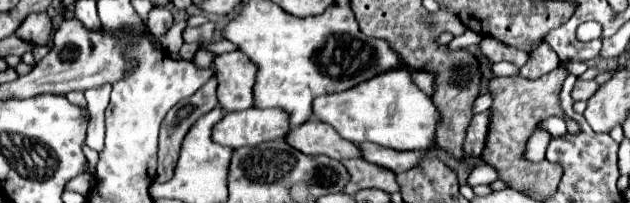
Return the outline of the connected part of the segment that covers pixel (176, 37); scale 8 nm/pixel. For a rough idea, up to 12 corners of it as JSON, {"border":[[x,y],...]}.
{"border":[[184,21],[176,23],[160,43],[166,51],[176,53],[182,47]]}

